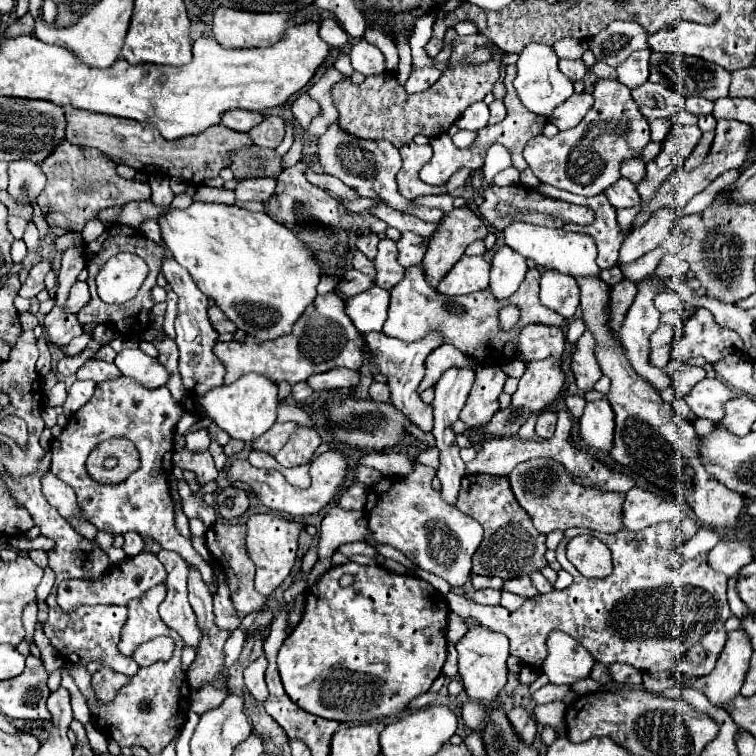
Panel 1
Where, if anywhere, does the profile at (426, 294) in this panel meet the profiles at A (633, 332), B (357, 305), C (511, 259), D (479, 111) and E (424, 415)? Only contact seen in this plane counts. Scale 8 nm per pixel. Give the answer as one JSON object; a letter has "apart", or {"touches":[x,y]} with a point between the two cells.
{"A":"apart","B":{"touches":[387,311]},"C":{"touches":[494,296]},"D":"apart","E":{"touches":[413,341]}}

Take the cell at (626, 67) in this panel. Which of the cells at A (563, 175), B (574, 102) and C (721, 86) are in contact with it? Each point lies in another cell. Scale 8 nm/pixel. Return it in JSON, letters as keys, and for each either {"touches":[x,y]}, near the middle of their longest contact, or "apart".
{"A":{"touches":[623,83]},"B":"apart","C":{"touches":[649,66]}}

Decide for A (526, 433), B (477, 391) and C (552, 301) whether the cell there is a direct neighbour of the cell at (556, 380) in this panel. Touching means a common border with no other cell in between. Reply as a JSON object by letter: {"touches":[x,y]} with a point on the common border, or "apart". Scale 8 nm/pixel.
{"A":{"touches":[526,419]},"B":{"touches":[489,421]},"C":"apart"}

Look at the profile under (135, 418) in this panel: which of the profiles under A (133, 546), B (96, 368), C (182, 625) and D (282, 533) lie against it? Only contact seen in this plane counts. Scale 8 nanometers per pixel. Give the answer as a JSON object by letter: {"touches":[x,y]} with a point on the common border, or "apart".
{"A":{"touches":[135,532]},"B":{"touches":[109,379]},"C":{"touches":[178,554]},"D":"apart"}

